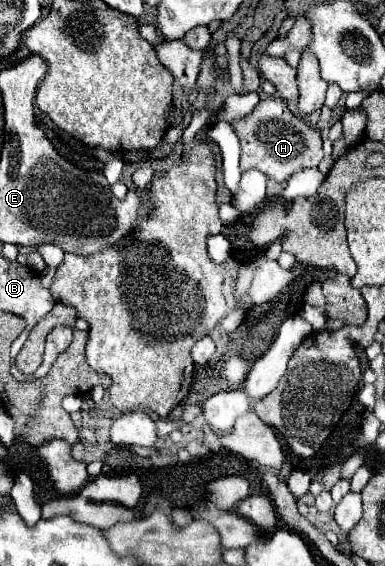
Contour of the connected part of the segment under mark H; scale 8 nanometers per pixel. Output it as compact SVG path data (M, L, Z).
M278 97L262 99L250 115L234 121L232 127L242 143L240 171L258 169L264 171L264 175L268 175L270 179L284 183L294 175L294 171L318 167L318 163L322 161L320 131L310 127L302 117L296 117Z

